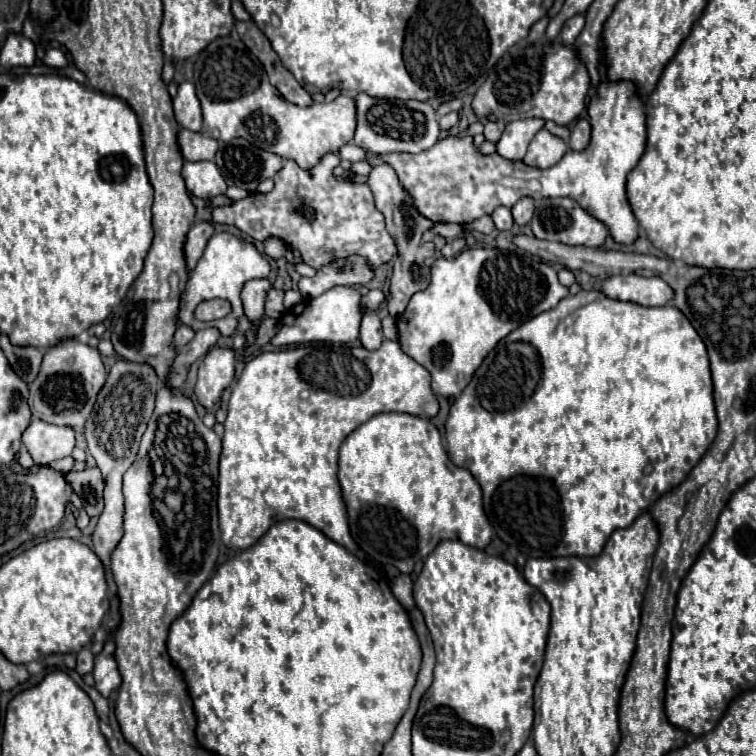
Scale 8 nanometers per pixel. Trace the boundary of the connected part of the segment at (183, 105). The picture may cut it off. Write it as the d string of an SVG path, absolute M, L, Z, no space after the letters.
M184 81L178 85L178 93L174 97L174 115L182 127L192 131L202 129L202 109L192 81Z

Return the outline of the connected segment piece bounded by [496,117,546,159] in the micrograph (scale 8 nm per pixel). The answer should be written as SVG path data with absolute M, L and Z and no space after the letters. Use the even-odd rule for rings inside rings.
M530 117L530 119L518 119L506 125L500 141L496 143L498 153L504 159L522 159L528 143L532 141L532 137L544 127L544 119L538 117Z

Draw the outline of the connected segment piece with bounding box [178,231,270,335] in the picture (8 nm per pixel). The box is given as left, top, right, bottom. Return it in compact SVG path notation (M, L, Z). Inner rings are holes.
M222 231L222 233L214 233L210 239L208 239L208 245L204 249L204 255L200 257L198 265L194 267L194 271L190 273L190 281L186 285L186 291L182 295L182 305L180 305L180 323L184 325L190 325L194 331L198 329L206 329L208 325L216 327L222 335L232 335L234 329L236 329L236 323L238 323L238 317L244 313L242 311L242 301L240 301L240 289L242 285L248 281L248 279L254 279L254 277L268 277L270 275L270 263L268 259L258 253L256 245L252 241L244 241L228 231ZM214 297L222 297L222 299L228 299L232 303L232 313L218 319L218 321L198 321L194 317L194 309L200 301L204 299L214 299Z

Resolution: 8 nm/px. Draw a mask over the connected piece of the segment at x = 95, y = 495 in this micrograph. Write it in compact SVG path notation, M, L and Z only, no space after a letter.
M88 467L88 469L82 469L82 471L68 471L64 477L70 483L70 487L74 489L74 493L84 499L86 513L90 517L100 515L102 509L104 509L104 501L102 501L104 481L102 481L100 469Z

